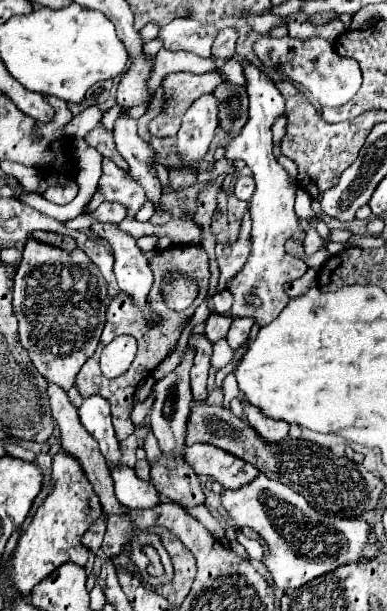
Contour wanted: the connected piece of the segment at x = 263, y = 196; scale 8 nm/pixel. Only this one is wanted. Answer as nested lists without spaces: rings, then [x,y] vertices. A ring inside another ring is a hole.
[[[243,60],[241,64],[243,64],[245,78],[247,78],[247,92],[249,92],[249,100],[251,100],[251,104],[249,104],[249,122],[237,138],[233,138],[229,144],[223,144],[223,146],[225,146],[225,158],[245,160],[245,164],[253,172],[257,188],[255,188],[255,194],[251,198],[253,250],[251,250],[245,266],[241,268],[241,272],[235,278],[231,278],[231,282],[229,282],[229,292],[233,296],[231,314],[233,316],[253,316],[257,326],[265,326],[265,324],[273,322],[277,318],[277,314],[289,302],[289,296],[285,292],[285,284],[301,278],[307,272],[307,266],[301,260],[297,260],[297,258],[293,258],[285,252],[285,240],[287,238],[303,240],[305,232],[299,226],[295,210],[293,210],[295,190],[289,186],[289,176],[277,164],[277,160],[273,156],[273,146],[271,146],[271,126],[275,124],[275,120],[279,116],[285,114],[283,96],[281,96],[277,84],[265,72],[261,72],[259,68],[255,68],[247,60]],[[253,286],[257,288],[257,296],[263,300],[263,306],[259,306],[255,310],[247,308],[243,304],[243,296]]]

